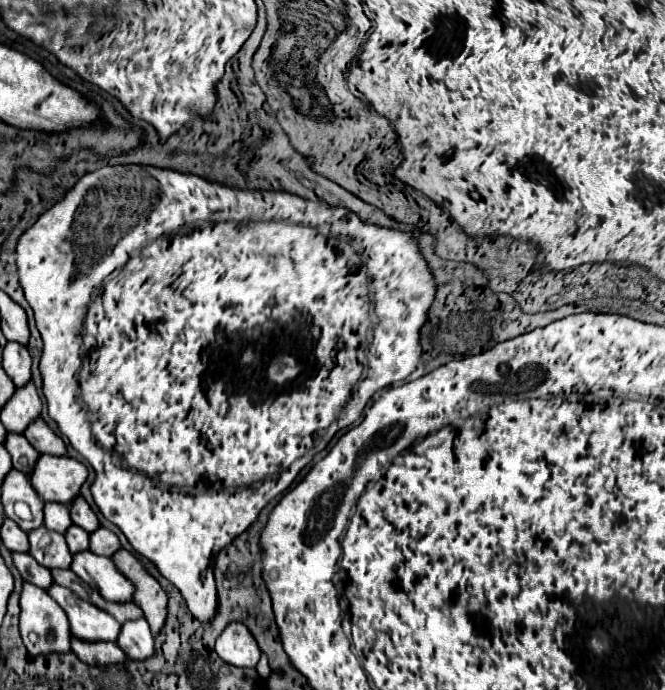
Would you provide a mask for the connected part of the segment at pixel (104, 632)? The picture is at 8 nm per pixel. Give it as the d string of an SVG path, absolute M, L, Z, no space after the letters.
M53 584L47 592L65 610L65 614L71 622L71 632L77 640L83 640L83 642L117 642L121 624L115 622L113 616L99 610L91 602L77 598L75 594L71 594L71 590L67 590L59 584Z

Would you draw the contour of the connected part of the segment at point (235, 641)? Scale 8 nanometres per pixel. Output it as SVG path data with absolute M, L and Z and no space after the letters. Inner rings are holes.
M231 622L223 630L223 634L217 638L215 652L219 654L221 660L237 668L255 668L261 658L255 638L239 622Z

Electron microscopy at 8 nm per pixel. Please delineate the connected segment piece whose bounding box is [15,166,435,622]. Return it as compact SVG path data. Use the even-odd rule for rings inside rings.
M105 166L85 174L75 184L75 188L63 196L63 200L43 212L41 218L21 236L17 242L15 260L21 288L35 312L37 330L43 338L39 370L49 416L57 422L69 444L93 466L95 482L91 486L91 494L101 514L125 534L129 544L141 556L153 560L159 572L179 588L187 608L199 622L211 622L217 612L217 592L211 562L219 550L231 544L235 536L245 532L257 520L257 514L267 506L267 502L287 490L305 464L309 464L315 454L323 451L339 430L363 415L375 392L397 380L405 380L419 366L419 328L427 320L427 310L435 298L431 270L427 268L427 262L423 260L411 234L379 228L373 224L369 226L345 208L329 208L319 202L313 204L309 200L291 198L285 194L253 194L251 190L237 190L209 182L201 176L153 166ZM369 294L375 298L375 302L379 302L379 322L375 322L375 334L369 320L369 310L373 310ZM79 334L83 334L83 366ZM279 354L293 356L297 360L299 374L295 380L287 382L287 386L269 384L269 390L265 392L265 382L269 382L267 366ZM359 354L367 354L366 368L363 362L359 362ZM361 376L361 392L351 394Z

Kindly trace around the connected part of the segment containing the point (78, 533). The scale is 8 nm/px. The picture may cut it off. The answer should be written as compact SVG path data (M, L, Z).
M75 524L67 530L65 540L67 540L67 544L69 544L71 554L83 552L83 550L87 550L87 548L89 548L89 534L87 534L83 528L75 526Z

